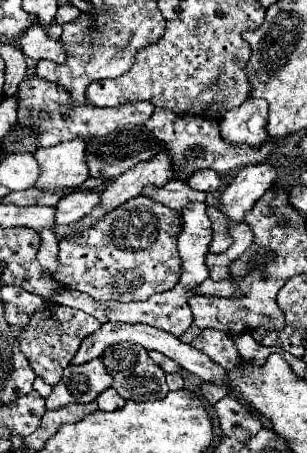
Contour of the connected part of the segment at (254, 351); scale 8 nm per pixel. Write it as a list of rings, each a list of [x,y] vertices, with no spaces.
[[[249,333],[235,335],[233,341],[235,341],[237,349],[239,349],[239,355],[241,355],[243,359],[249,359],[249,363],[253,363],[253,367],[265,365],[265,359],[271,355],[271,349],[259,345],[257,341],[253,341],[253,337],[251,337]]]

